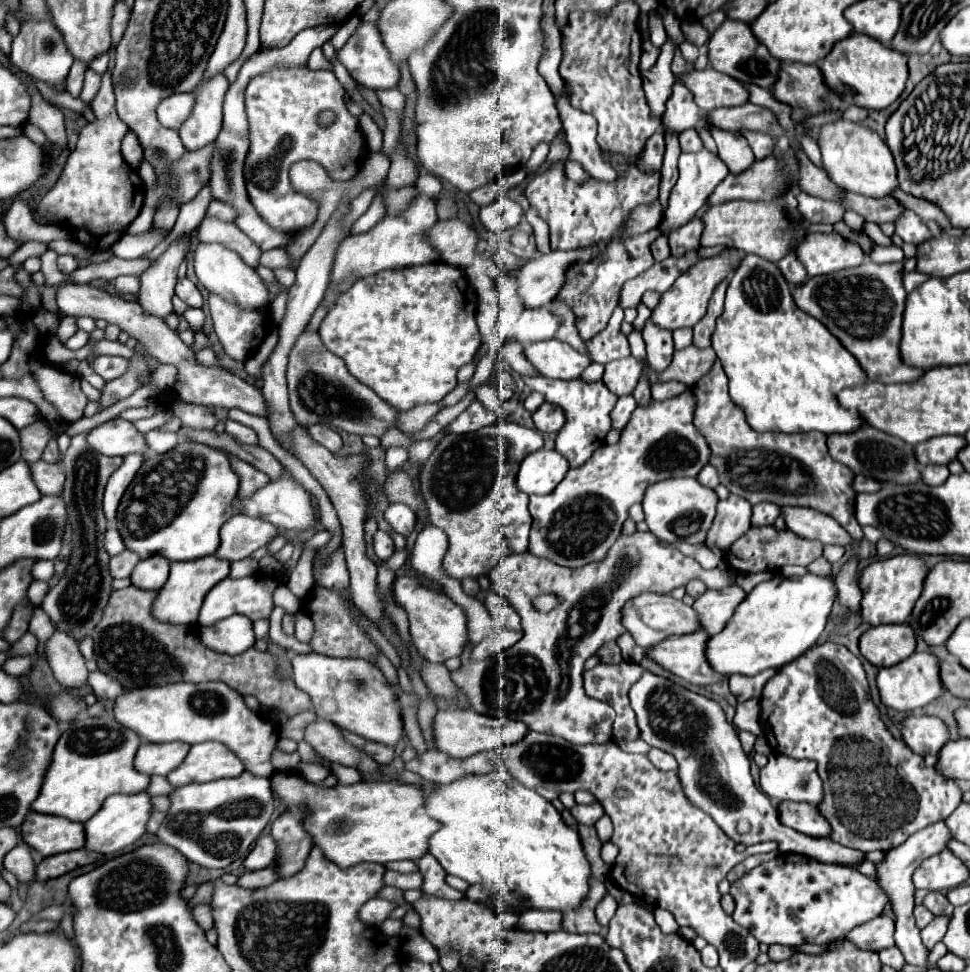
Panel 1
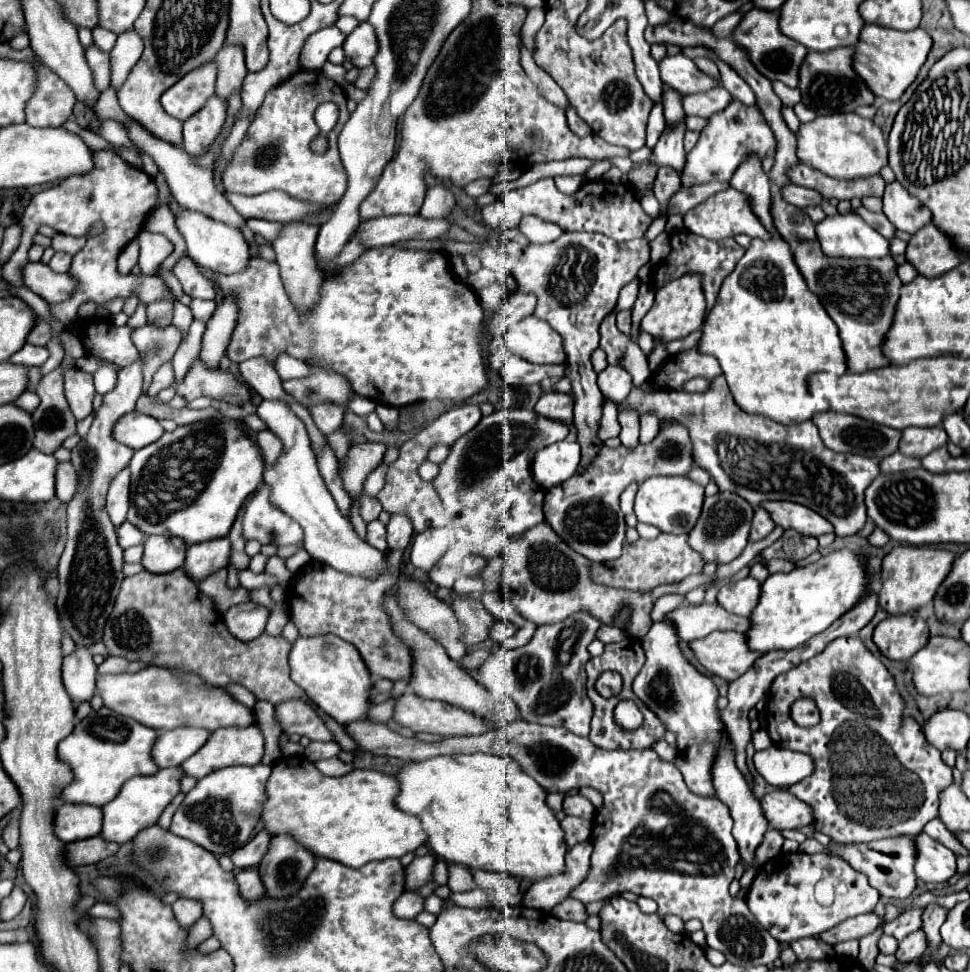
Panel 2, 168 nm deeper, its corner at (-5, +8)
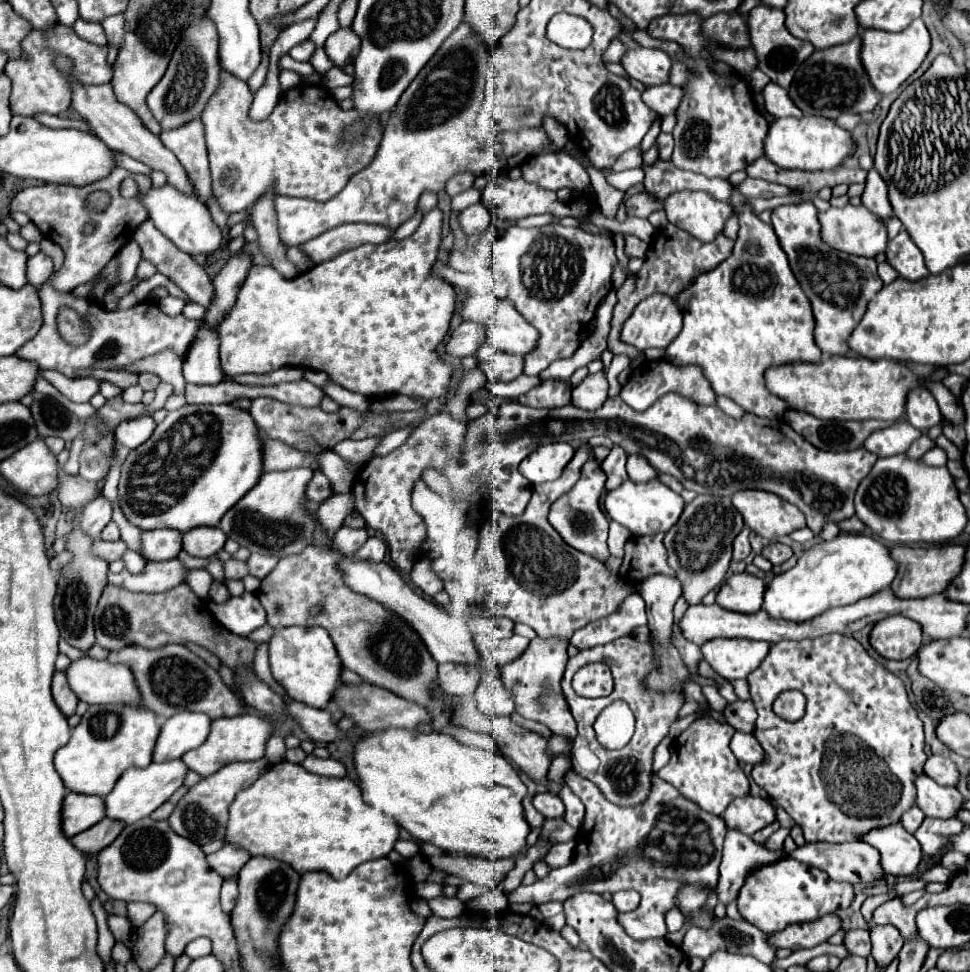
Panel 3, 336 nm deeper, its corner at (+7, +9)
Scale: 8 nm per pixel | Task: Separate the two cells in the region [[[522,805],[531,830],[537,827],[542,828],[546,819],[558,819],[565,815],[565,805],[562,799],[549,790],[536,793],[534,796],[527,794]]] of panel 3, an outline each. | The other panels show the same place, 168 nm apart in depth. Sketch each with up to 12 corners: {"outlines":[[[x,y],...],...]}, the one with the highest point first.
{"outlines":[[[549,790],[532,796],[532,804],[546,819],[565,815],[558,794]],[[527,794],[522,802],[531,830],[542,828],[545,817],[532,804]]]}

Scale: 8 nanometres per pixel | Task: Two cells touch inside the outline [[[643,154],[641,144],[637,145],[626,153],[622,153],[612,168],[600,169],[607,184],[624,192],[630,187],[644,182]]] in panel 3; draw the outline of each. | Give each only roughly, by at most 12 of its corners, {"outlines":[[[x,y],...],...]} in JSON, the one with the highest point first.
{"outlines":[[[641,144],[622,153],[613,171],[642,168]],[[642,168],[600,169],[607,184],[620,191],[644,182]]]}

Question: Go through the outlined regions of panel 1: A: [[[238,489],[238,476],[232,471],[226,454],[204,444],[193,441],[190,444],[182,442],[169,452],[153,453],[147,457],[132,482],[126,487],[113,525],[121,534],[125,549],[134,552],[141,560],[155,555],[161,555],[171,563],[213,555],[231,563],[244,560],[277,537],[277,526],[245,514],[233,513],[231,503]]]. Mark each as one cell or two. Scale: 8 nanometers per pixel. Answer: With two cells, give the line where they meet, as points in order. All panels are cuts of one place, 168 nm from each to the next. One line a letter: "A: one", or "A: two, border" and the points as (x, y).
A: two, border (233, 513), (219, 529), (219, 545), (215, 550), (215, 554)

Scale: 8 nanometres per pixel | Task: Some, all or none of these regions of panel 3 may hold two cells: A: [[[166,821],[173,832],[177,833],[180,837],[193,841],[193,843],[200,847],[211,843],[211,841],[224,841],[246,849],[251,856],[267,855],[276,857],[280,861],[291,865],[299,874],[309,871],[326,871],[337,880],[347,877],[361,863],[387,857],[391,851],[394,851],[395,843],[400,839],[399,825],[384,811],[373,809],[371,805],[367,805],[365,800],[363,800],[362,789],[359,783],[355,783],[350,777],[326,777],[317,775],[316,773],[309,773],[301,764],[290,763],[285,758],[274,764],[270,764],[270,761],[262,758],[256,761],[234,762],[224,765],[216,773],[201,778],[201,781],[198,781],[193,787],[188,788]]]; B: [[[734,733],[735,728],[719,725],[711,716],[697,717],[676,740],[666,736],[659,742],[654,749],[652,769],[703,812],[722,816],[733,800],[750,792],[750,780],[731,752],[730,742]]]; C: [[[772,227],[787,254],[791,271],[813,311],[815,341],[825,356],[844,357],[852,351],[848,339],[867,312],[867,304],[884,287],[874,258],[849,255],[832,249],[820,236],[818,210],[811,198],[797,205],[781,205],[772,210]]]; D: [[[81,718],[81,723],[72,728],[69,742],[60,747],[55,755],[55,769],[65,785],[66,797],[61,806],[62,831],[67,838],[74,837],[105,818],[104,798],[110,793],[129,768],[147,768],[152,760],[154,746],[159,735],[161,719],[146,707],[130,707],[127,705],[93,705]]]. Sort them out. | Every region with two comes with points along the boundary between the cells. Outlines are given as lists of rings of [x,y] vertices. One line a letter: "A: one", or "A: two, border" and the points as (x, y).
A: two, border (270, 764), (249, 786), (243, 788), (228, 806), (228, 821), (224, 840)
B: two, border (673, 741), (669, 746), (667, 762), (655, 773)
C: one
D: two, border (66, 792), (91, 794), (103, 798)

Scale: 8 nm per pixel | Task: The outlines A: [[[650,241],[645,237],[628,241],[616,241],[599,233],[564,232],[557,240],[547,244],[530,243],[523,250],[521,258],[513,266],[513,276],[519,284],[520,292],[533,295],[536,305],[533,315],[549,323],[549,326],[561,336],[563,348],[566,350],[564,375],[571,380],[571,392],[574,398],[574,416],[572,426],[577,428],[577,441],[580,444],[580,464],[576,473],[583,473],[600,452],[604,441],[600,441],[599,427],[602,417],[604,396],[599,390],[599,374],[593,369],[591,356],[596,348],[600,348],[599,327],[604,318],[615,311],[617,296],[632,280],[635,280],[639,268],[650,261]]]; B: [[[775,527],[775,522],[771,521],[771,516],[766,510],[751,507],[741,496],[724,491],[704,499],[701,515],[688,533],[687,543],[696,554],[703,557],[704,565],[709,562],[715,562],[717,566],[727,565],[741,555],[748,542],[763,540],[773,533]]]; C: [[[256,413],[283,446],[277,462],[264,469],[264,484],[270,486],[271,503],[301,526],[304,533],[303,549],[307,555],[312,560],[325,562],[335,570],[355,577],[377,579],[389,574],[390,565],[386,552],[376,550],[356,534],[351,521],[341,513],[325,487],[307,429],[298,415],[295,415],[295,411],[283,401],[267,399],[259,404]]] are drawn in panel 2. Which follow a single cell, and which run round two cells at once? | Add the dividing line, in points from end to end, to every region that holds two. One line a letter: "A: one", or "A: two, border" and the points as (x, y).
A: one
B: two, border (754, 507), (750, 524), (748, 541)
C: one

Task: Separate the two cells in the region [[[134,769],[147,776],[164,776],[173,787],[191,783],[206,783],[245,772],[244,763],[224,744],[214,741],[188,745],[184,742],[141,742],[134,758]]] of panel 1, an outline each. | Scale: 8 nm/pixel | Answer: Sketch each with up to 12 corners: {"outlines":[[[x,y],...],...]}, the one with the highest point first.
{"outlines":[[[141,742],[134,769],[167,776],[185,761],[191,745]],[[224,744],[191,745],[167,774],[173,787],[245,772]]]}

